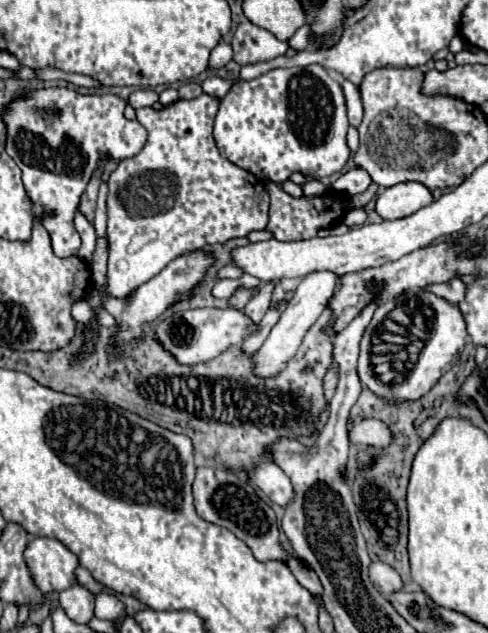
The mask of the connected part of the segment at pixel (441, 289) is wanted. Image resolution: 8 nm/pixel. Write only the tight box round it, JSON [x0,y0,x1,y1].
[426,278,466,304]

